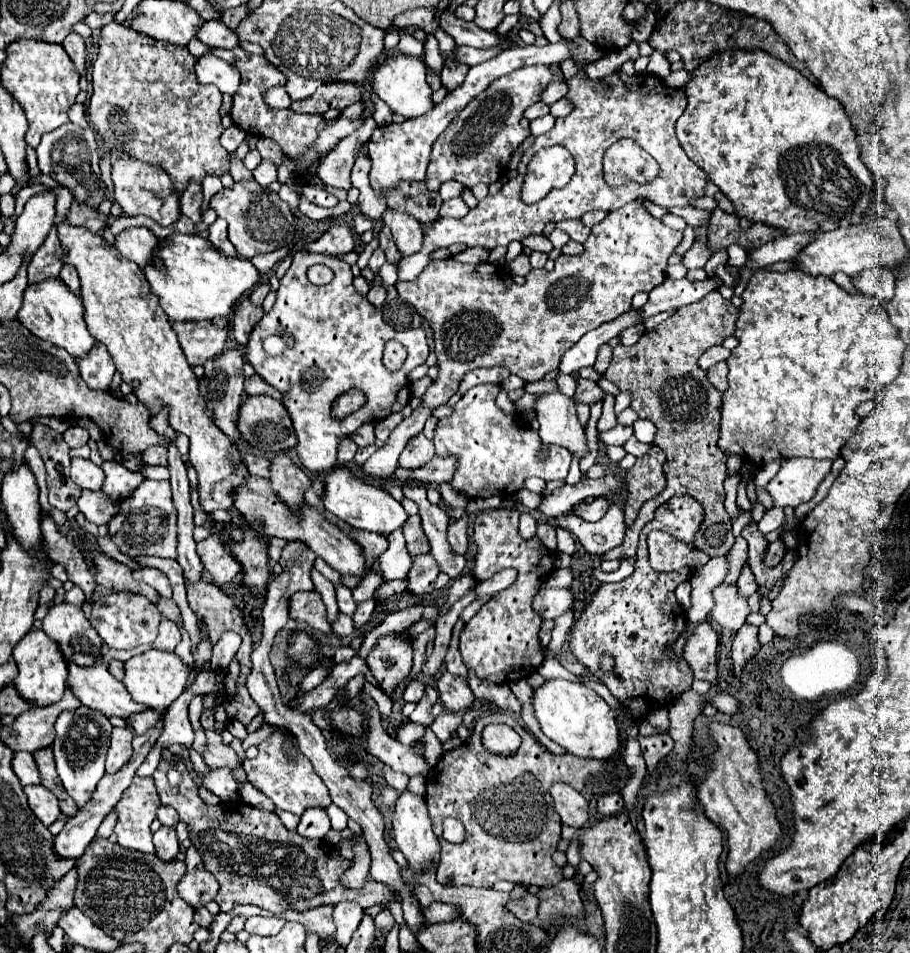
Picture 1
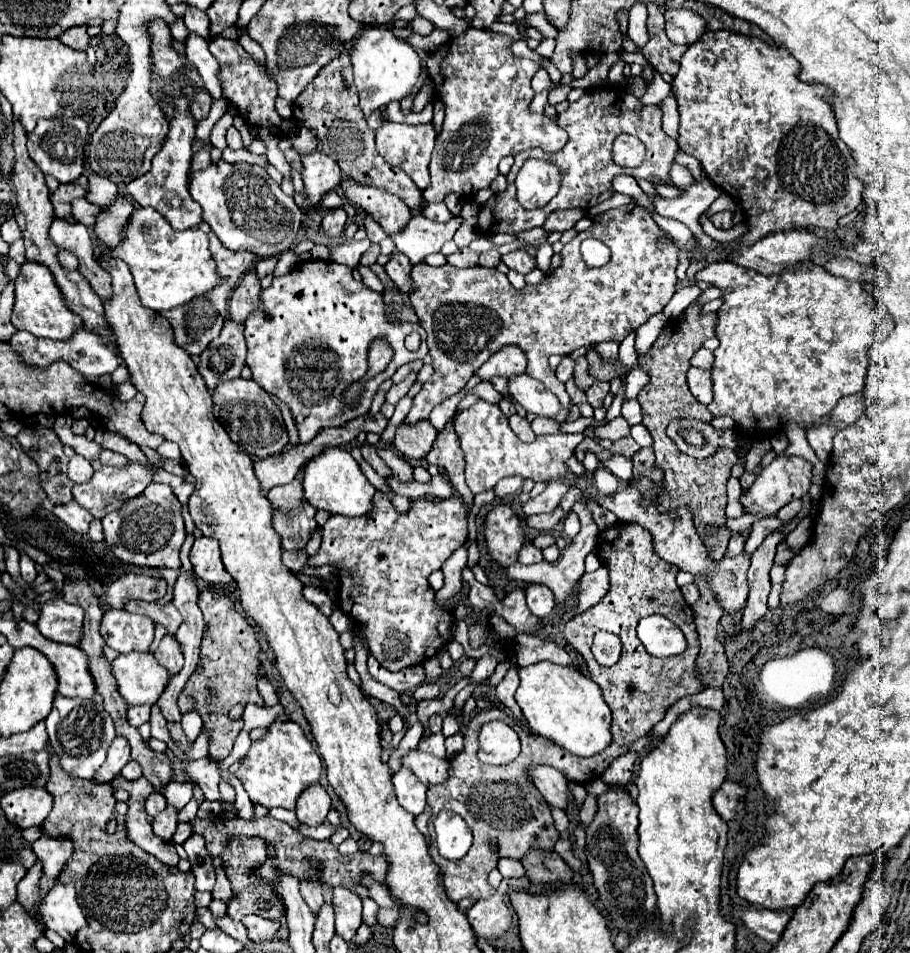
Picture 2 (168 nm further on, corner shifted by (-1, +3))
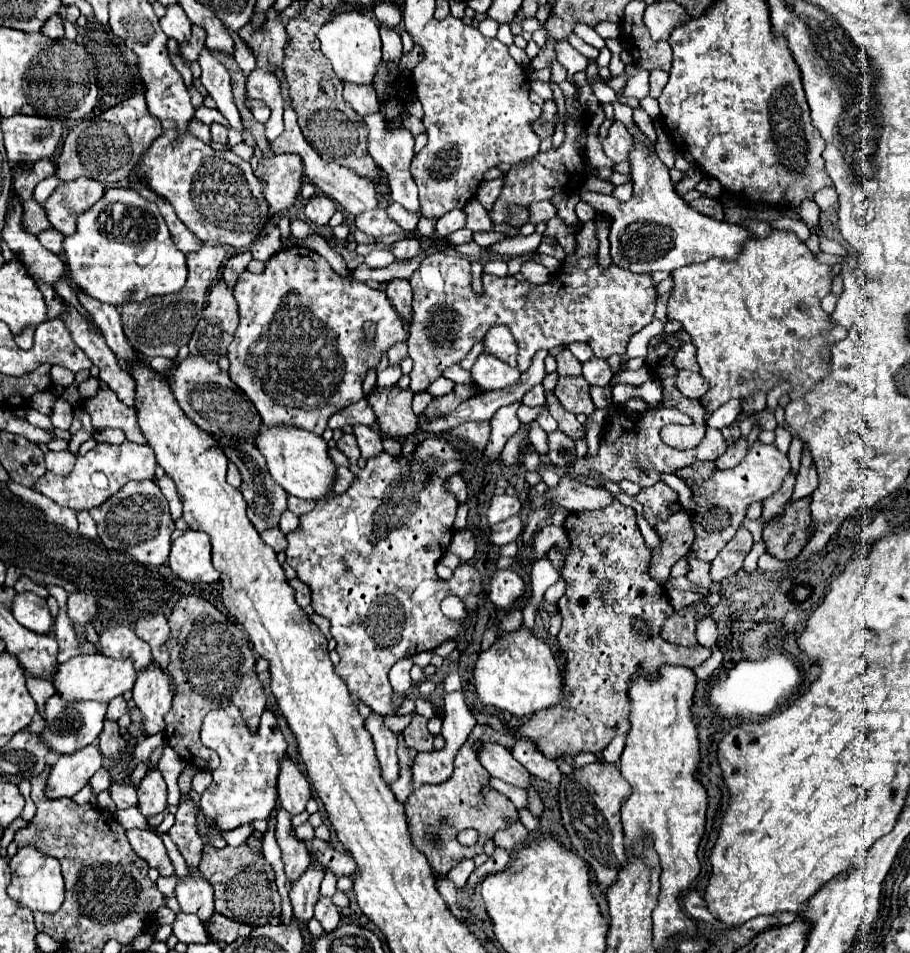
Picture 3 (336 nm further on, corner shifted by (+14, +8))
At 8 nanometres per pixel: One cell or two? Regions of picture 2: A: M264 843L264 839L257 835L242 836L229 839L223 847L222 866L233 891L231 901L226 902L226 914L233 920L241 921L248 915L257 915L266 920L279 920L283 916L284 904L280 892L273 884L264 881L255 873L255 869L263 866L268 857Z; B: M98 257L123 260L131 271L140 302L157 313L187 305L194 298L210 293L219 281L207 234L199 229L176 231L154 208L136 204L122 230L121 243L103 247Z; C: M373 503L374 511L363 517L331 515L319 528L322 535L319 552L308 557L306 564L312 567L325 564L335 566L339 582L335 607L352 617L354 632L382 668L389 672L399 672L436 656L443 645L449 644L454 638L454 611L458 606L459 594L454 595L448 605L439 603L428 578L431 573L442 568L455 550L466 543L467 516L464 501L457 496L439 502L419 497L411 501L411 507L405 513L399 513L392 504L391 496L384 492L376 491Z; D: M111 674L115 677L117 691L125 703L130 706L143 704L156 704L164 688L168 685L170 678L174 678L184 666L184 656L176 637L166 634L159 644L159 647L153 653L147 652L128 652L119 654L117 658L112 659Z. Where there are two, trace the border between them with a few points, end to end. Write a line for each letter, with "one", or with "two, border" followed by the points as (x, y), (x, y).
A: one
B: one
C: one
D: two, border (153, 653), (154, 658), (166, 670), (169, 679)

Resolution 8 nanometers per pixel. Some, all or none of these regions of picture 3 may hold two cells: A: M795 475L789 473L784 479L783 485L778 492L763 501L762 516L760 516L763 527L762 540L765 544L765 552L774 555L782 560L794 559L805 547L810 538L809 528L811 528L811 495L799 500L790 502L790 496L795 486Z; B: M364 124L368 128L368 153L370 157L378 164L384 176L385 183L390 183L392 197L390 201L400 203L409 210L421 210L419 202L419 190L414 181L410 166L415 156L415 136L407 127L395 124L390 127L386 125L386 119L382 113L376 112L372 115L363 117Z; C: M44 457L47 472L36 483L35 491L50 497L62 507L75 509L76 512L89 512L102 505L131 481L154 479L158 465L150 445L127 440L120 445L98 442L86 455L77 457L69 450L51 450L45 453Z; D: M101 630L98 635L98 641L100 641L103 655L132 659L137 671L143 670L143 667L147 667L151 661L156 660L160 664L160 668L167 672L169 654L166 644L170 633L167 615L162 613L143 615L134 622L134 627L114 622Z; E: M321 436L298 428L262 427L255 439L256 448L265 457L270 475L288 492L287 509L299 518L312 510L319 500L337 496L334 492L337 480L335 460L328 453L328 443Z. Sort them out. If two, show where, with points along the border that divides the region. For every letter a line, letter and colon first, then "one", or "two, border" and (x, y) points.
A: two, border (789, 502), (785, 505), (783, 511), (765, 526)
B: one
C: two, border (77, 457), (68, 474), (59, 475), (51, 471), (47, 472)
D: two, border (133, 627), (132, 629), (147, 644), (153, 659)
E: two, border (289, 494), (313, 500), (317, 503)

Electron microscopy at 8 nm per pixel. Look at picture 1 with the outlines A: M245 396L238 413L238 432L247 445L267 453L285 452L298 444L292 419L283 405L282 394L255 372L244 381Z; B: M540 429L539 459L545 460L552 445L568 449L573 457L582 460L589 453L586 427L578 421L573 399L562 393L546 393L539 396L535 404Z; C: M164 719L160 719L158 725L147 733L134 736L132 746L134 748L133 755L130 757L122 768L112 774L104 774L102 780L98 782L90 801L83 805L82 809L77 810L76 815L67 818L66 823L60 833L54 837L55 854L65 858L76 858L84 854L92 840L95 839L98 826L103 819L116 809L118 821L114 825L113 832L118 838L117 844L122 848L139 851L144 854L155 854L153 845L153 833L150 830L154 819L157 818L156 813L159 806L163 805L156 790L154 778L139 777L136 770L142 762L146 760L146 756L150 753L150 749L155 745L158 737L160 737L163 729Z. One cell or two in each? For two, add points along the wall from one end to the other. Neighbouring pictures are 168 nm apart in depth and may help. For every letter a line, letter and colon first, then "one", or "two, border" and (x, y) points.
A: two, border (246, 396), (250, 394), (268, 394), (277, 398), (282, 403)
B: one
C: two, border (135, 774), (115, 804), (115, 808)

